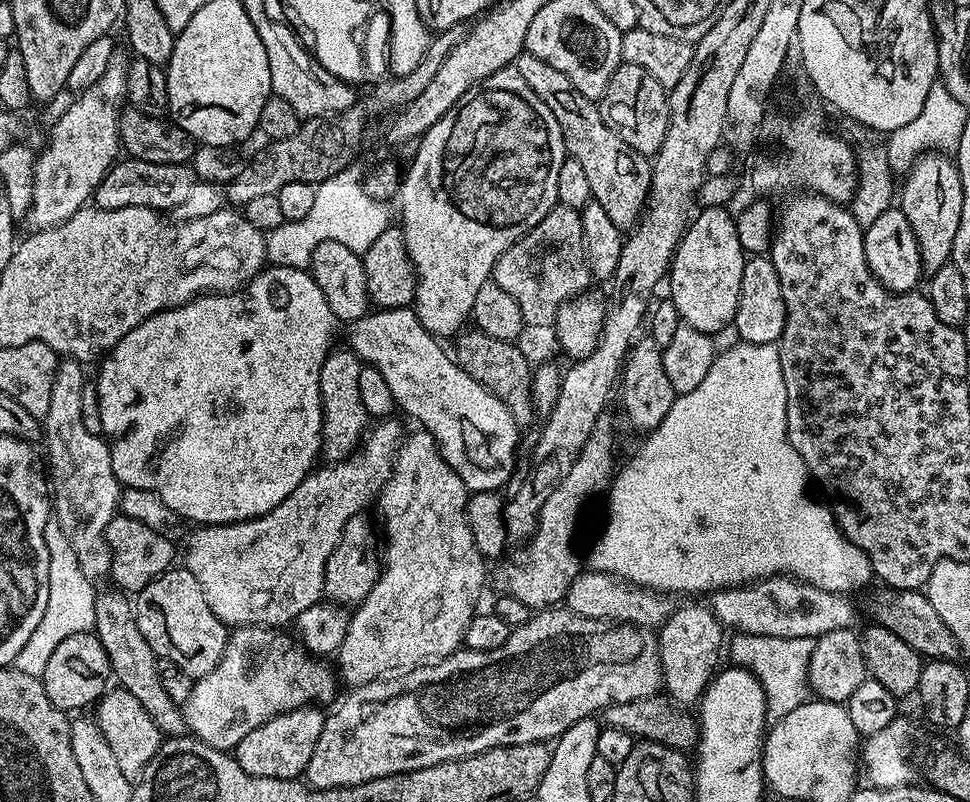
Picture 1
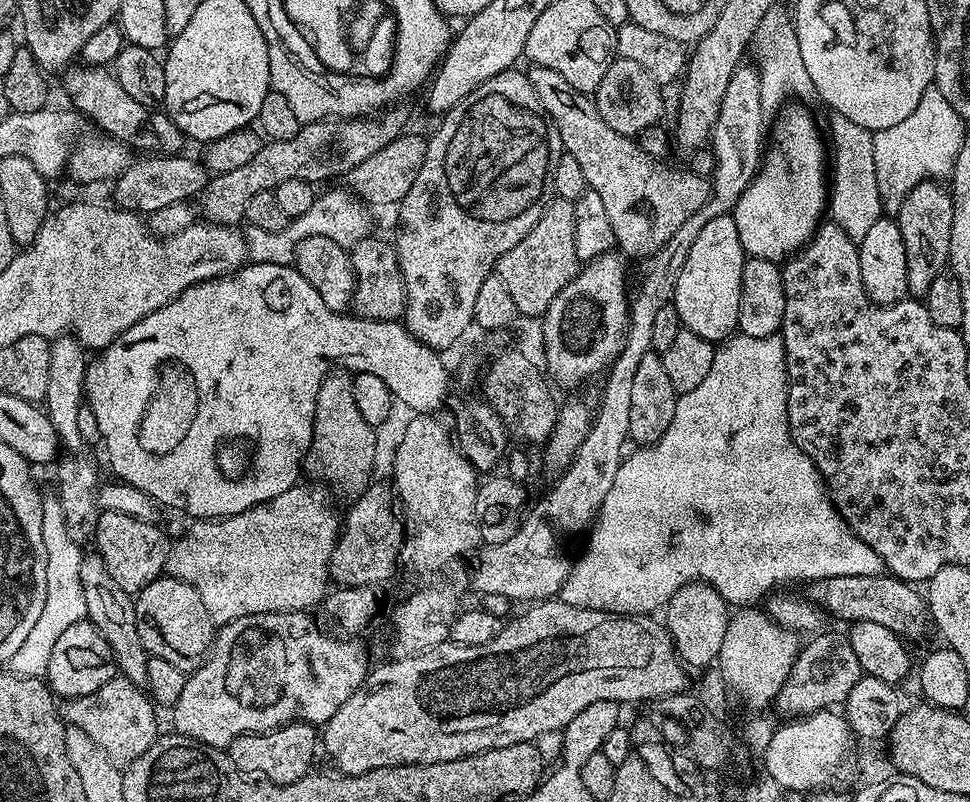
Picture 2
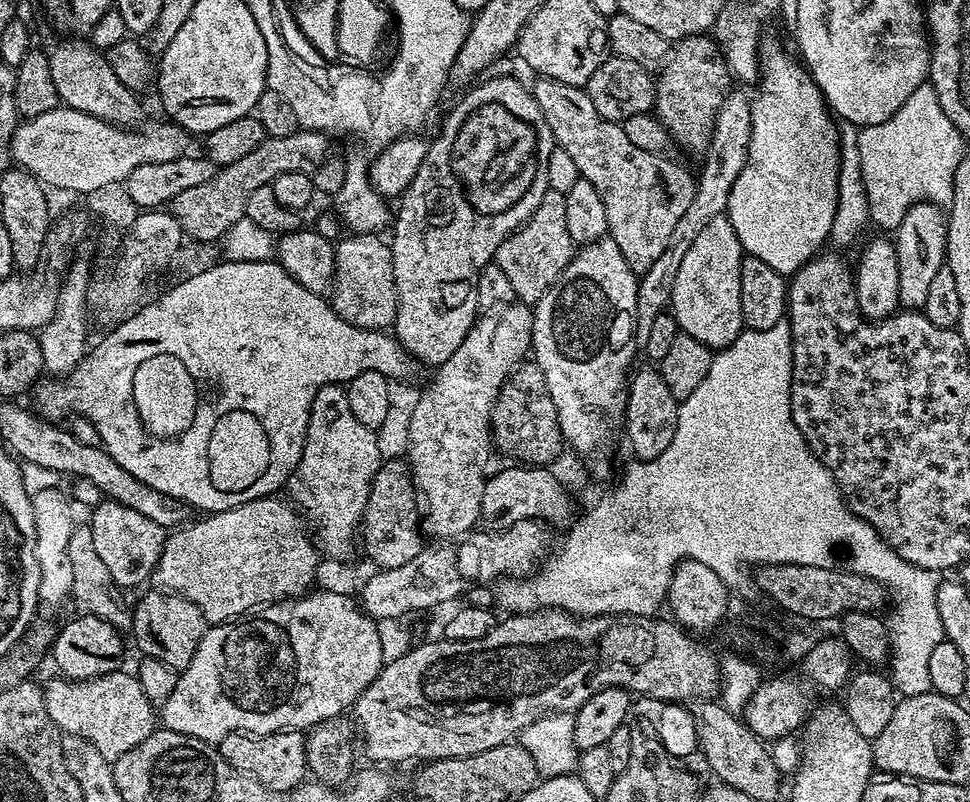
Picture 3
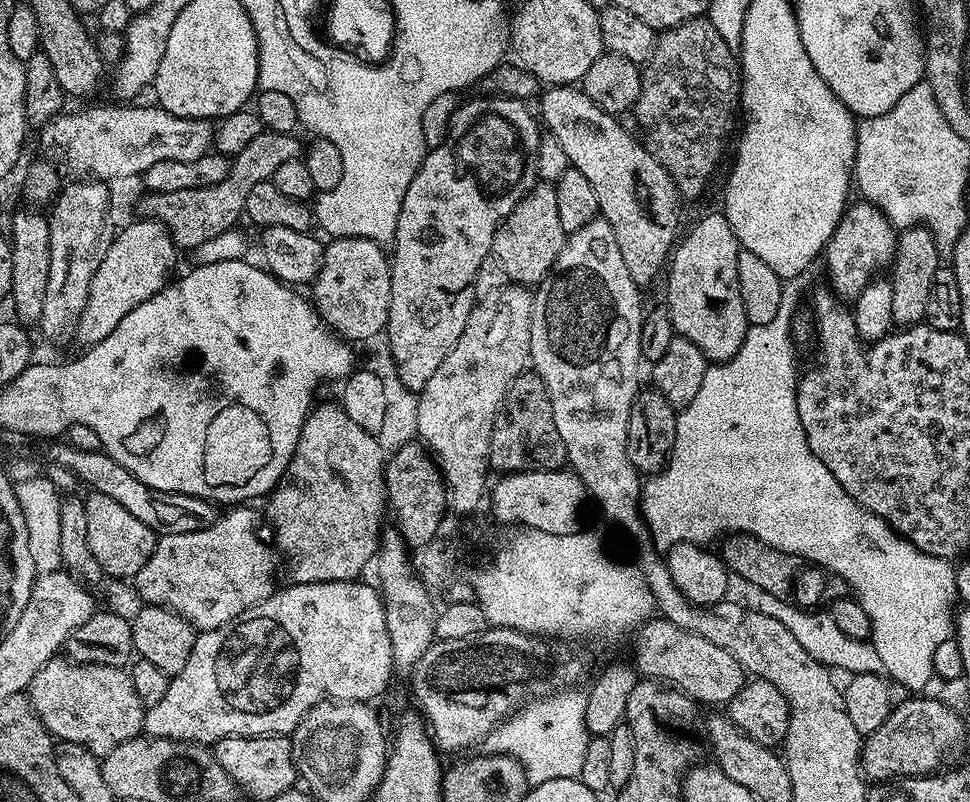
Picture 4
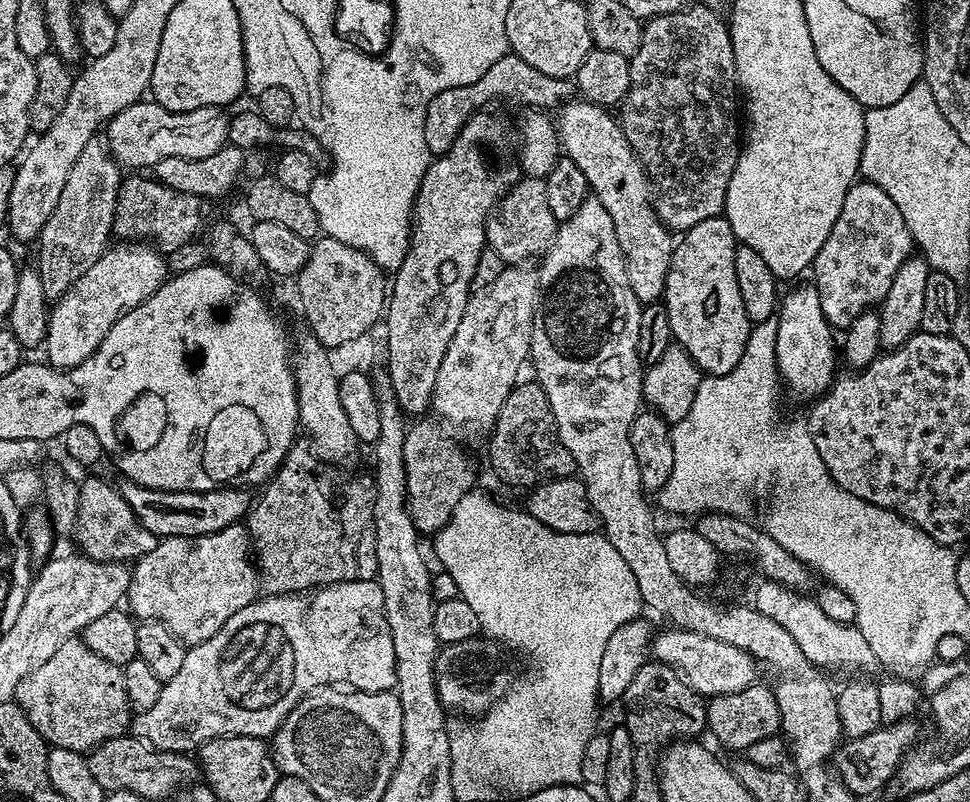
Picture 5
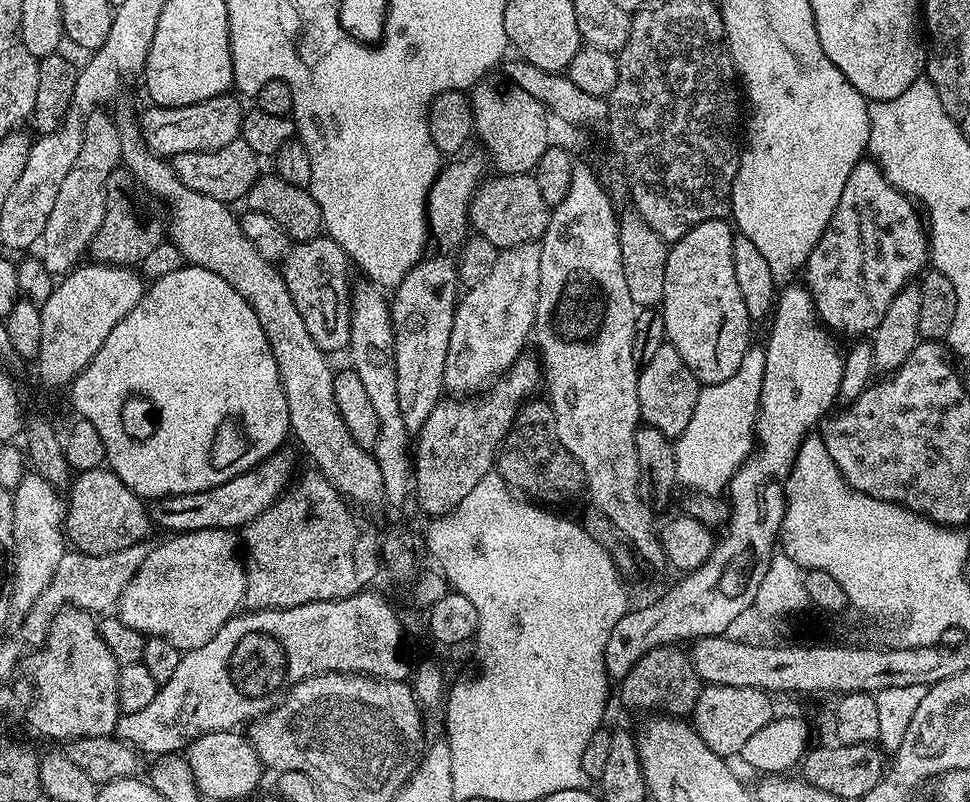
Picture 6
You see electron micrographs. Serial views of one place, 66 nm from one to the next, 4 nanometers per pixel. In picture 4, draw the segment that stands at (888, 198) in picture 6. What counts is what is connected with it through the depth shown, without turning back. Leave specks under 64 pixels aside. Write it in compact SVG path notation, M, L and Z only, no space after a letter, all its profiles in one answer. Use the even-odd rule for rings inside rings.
M867 202L849 203L844 209L844 216L838 222L830 242L822 253L822 264L828 267L828 280L833 292L841 301L854 302L868 281L889 267L896 256L897 229L892 223Z

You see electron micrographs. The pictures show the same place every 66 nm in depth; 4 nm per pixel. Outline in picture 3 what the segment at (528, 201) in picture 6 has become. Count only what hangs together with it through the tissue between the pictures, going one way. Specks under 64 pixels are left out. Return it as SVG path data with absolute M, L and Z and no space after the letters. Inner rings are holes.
M549 190L542 198L538 210L518 231L511 232L498 246L495 264L506 274L510 286L514 286L516 300L521 304L535 306L554 286L554 282L566 270L574 255L574 245L570 238L570 230L566 227L566 198L562 192Z

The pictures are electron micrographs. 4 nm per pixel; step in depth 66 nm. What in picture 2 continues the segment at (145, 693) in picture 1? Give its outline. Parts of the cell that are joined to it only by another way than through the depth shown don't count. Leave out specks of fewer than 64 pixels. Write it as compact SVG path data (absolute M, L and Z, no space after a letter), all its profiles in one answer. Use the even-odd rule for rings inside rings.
M85 555L81 564L82 572L79 574L79 580L85 595L86 618L99 630L110 646L119 673L135 684L145 685L148 681L145 664L148 655L137 632L136 605L133 597L119 589L114 583L114 578L106 574L106 566L100 556Z

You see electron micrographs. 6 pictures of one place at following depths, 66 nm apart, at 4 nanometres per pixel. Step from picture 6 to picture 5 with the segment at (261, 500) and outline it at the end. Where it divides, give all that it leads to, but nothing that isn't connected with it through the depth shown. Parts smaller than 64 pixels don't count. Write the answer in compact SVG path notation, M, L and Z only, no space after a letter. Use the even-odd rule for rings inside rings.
M130 479L119 481L118 487L122 498L134 510L138 522L150 530L157 538L191 538L214 534L218 530L226 530L226 526L239 524L247 517L253 503L253 497L248 497L243 487L229 486L215 488L205 492L179 492L178 490L154 490L135 484Z

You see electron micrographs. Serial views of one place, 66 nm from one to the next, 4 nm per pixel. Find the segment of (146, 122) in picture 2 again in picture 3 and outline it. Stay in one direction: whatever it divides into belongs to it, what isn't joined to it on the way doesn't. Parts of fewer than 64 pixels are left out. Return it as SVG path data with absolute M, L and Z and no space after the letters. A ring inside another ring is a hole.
M84 38L73 40L76 40L73 44L56 44L47 49L50 74L54 90L58 90L60 104L65 108L82 110L82 114L90 114L94 118L102 118L119 128L139 125L145 119L144 108L140 105L141 97L118 80L101 49L95 48Z

